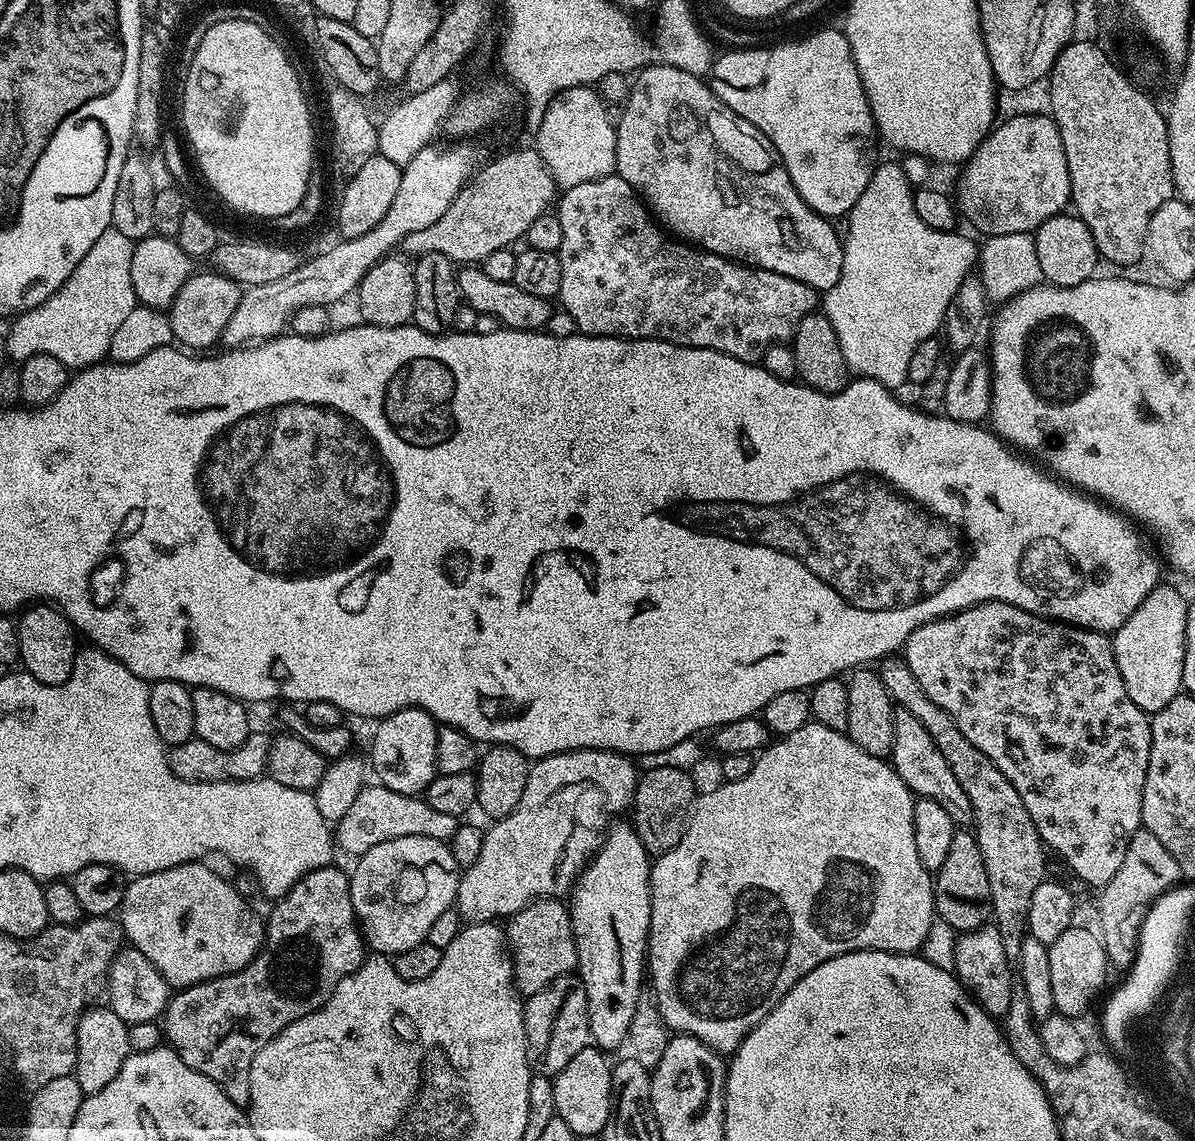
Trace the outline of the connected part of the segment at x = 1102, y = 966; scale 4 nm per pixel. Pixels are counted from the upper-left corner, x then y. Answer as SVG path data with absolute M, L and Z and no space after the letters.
M1073 926L1064 931L1062 938L1048 945L1054 1009L1061 1016L1079 1018L1086 1015L1088 1007L1099 998L1100 991L1108 984L1110 965L1104 941L1093 929L1092 932L1088 928Z

